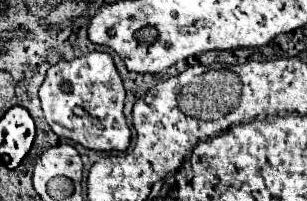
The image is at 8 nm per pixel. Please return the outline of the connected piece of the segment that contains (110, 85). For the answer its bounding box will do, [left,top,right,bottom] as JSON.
[39,51,131,151]

